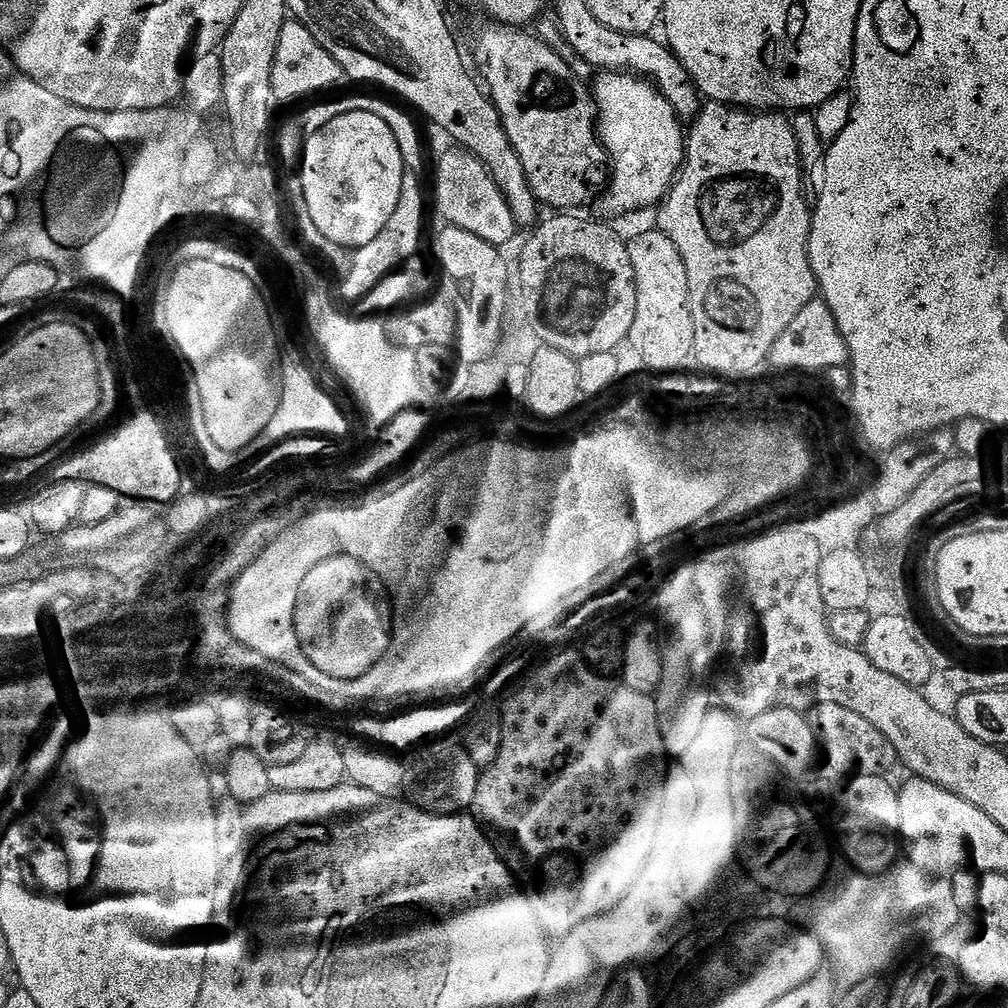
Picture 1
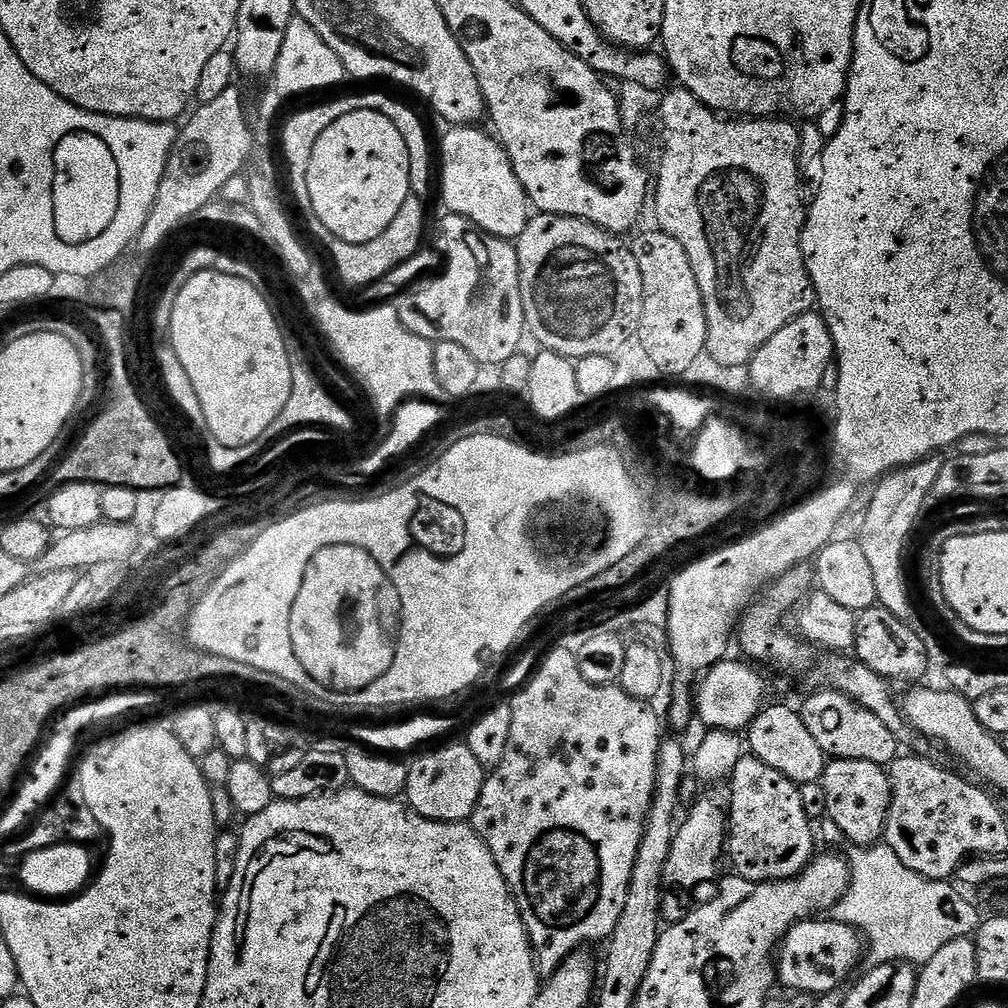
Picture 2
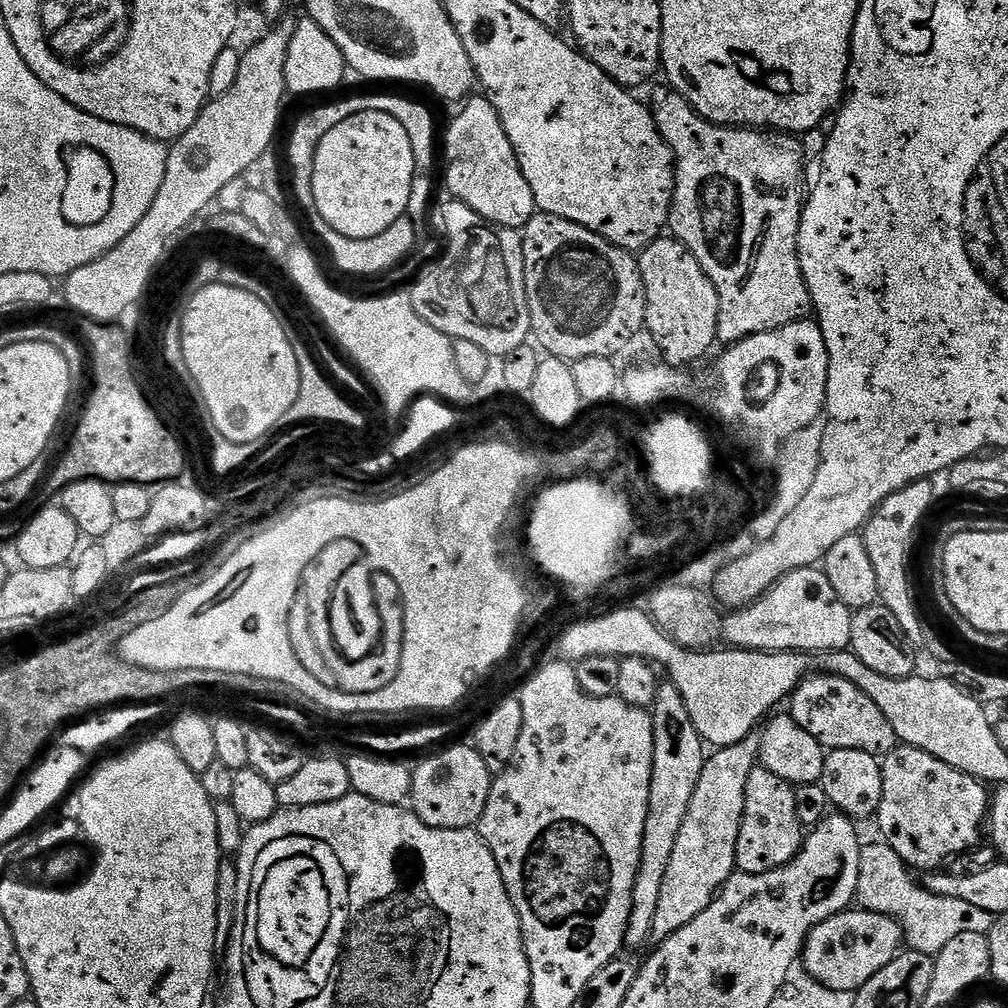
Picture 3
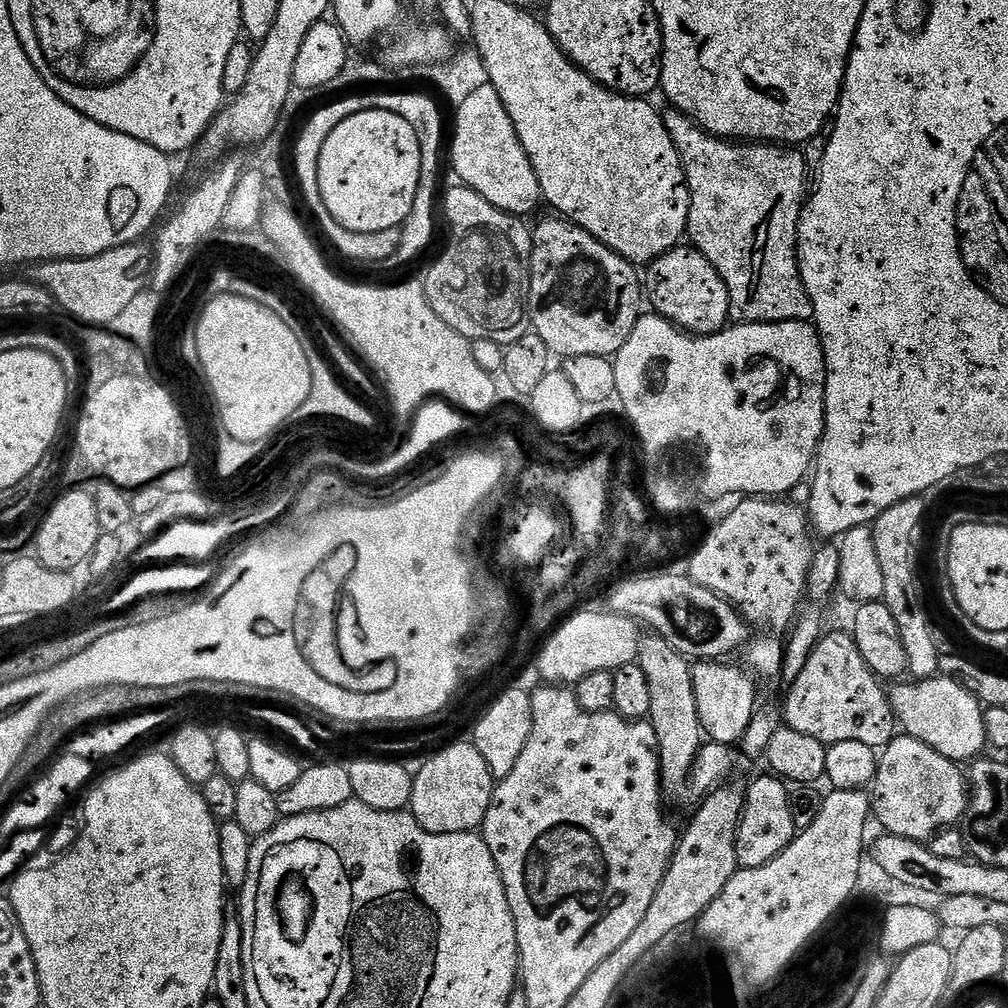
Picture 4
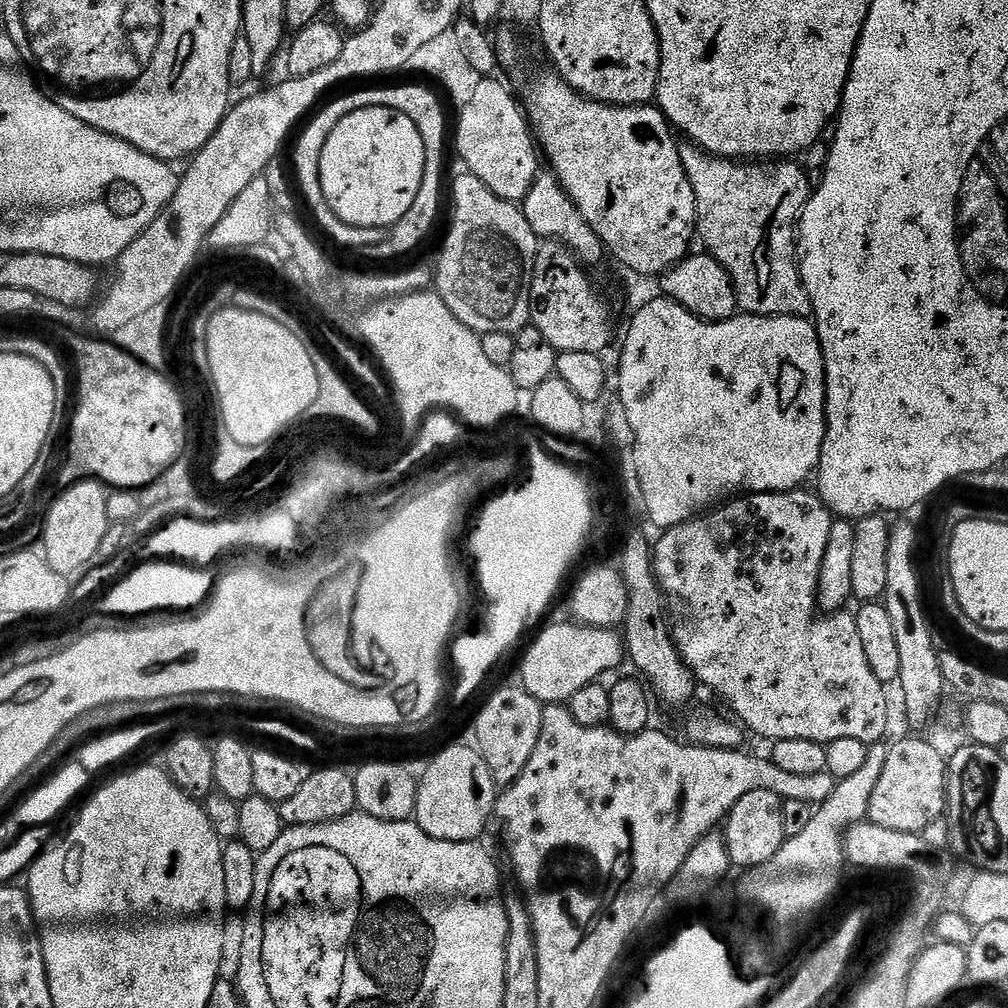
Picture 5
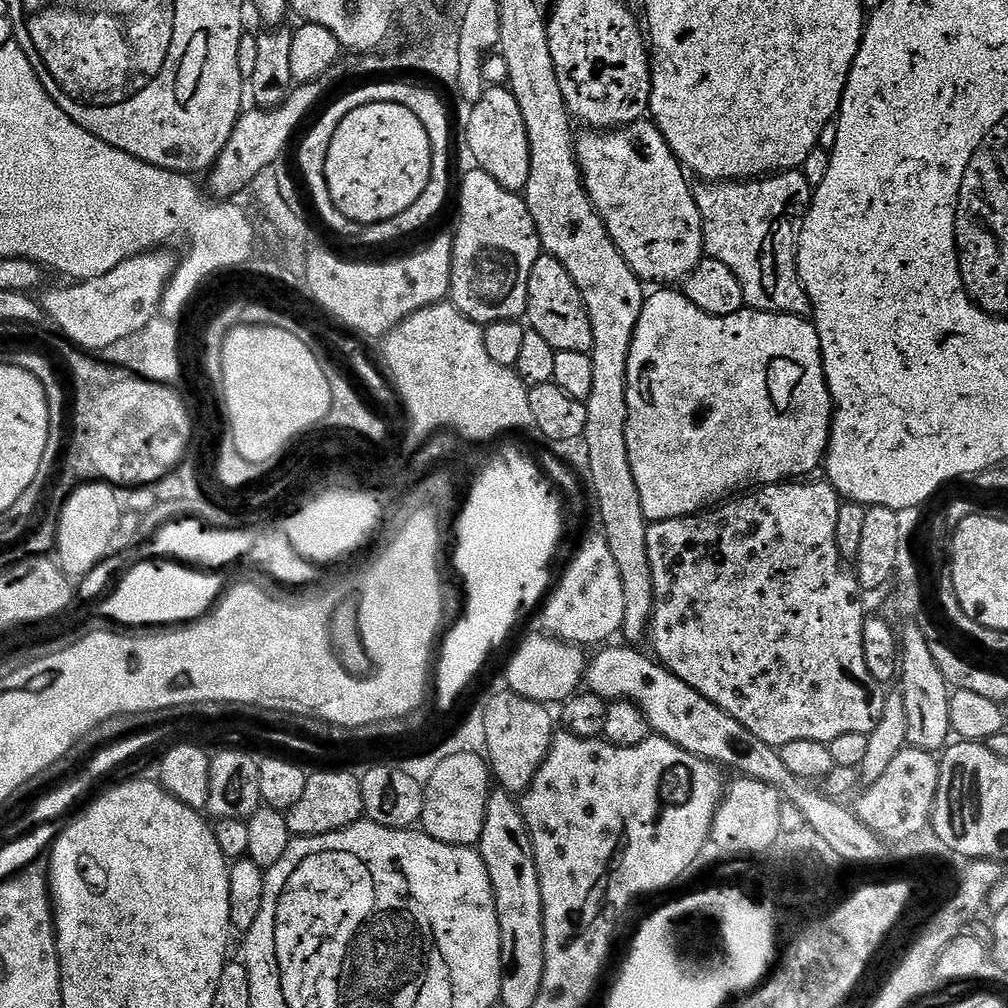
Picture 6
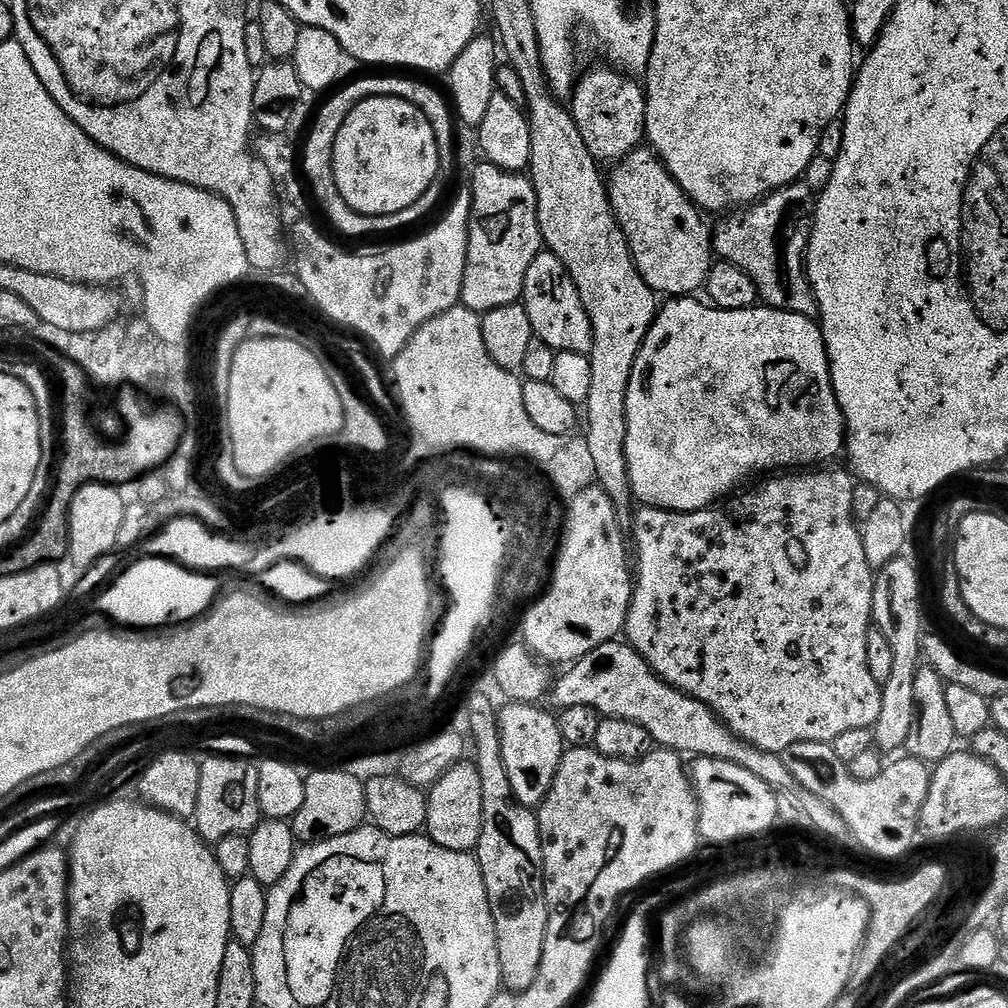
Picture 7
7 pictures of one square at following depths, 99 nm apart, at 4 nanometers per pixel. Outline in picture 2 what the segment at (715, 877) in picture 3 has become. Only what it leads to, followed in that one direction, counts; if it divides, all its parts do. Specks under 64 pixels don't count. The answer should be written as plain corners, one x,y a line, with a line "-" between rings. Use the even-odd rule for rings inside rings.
699,797
677,827
670,854
663,868
661,915
667,923
676,923
686,916
691,902
688,893
710,881
724,856
727,841
727,811
710,798

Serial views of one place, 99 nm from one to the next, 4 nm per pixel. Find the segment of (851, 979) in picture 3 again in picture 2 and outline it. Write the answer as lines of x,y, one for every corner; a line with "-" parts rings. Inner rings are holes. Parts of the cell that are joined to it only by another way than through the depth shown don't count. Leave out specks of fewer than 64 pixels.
809,918
792,927
780,941
775,957
779,983
796,994
821,994
837,991
864,956
862,936
835,918
-
828,919
828,920
824,920

